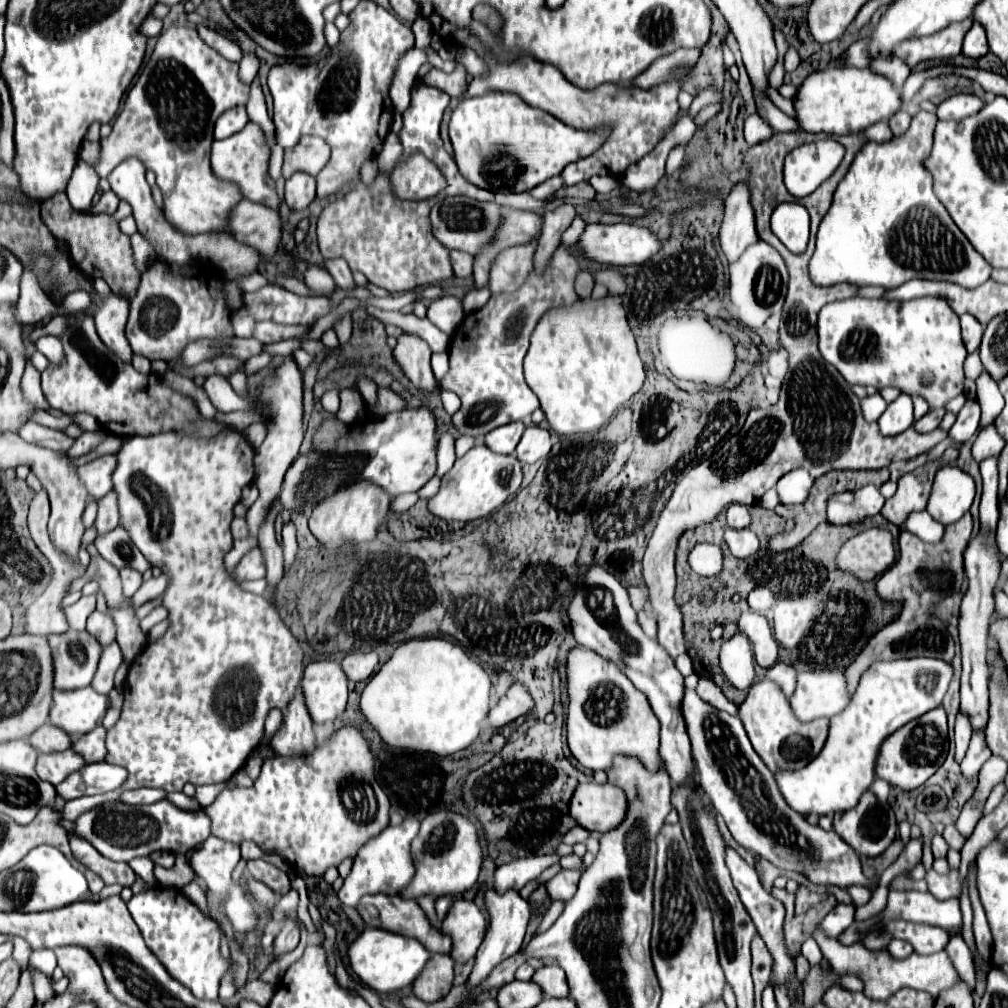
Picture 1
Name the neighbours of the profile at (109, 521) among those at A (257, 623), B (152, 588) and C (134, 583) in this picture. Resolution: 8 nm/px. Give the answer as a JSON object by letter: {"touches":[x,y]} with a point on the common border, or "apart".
{"A":{"touches":[117,506]},"B":"apart","C":"apart"}

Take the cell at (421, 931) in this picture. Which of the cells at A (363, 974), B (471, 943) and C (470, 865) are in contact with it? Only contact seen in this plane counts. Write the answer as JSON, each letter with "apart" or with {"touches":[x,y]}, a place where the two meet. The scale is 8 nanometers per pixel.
{"A":{"touches":[402,935]},"B":{"touches":[450,936]},"C":{"touches":[407,898]}}

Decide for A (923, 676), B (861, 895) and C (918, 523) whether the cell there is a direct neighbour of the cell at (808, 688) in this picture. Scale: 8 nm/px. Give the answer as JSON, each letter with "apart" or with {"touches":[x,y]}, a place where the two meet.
{"A":{"touches":[844,709]},"B":"apart","C":"apart"}

